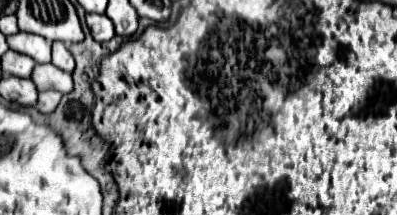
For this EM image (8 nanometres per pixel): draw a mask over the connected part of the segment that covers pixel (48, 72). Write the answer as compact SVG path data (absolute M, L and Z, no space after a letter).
M36 63L34 65L34 73L30 75L30 79L34 81L38 91L46 91L46 89L54 89L60 93L70 93L74 83L72 83L72 75L54 67L52 63Z

